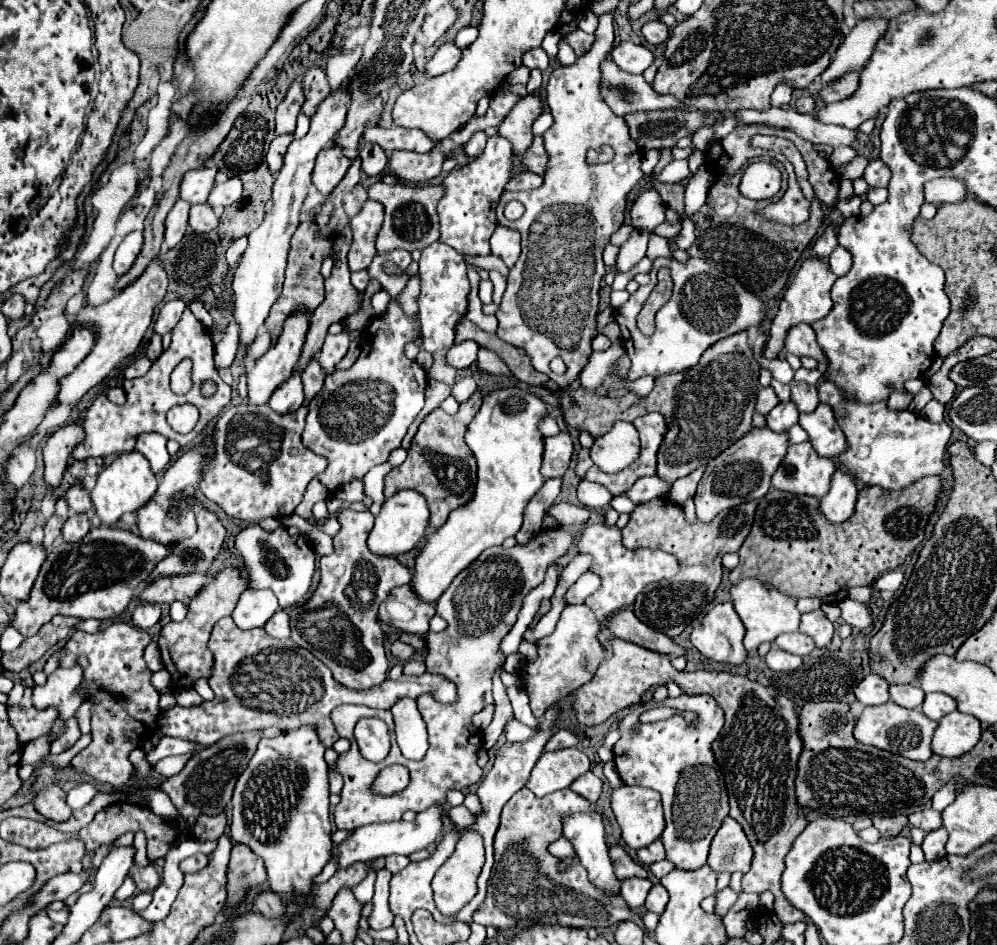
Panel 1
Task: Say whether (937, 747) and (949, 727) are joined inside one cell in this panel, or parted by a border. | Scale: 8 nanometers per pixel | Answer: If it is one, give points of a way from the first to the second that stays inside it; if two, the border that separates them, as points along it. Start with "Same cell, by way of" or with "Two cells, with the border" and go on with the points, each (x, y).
Same cell, by way of (945, 737)

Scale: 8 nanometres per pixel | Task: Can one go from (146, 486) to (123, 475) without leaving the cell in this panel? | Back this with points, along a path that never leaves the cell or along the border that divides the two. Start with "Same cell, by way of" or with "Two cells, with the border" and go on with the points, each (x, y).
Same cell, by way of (134, 481)

